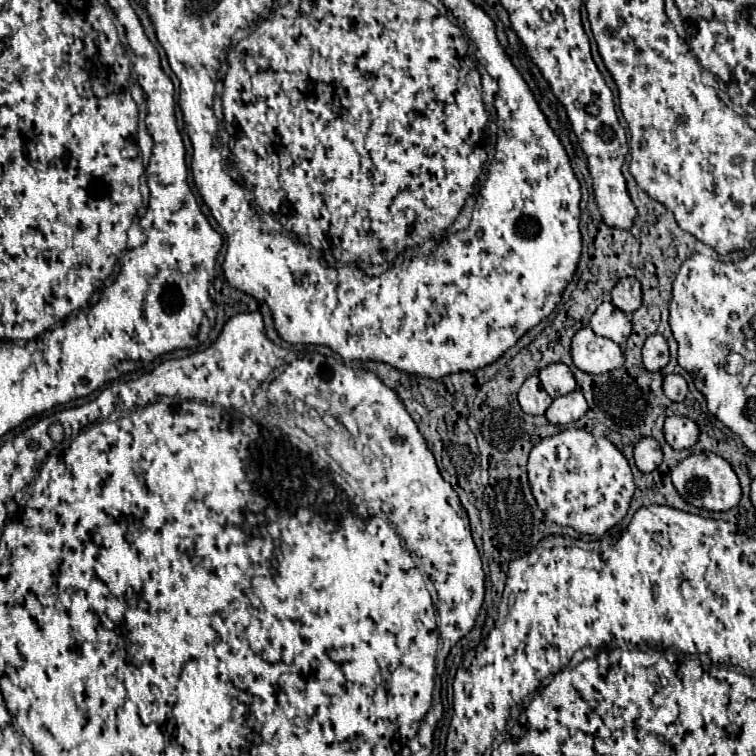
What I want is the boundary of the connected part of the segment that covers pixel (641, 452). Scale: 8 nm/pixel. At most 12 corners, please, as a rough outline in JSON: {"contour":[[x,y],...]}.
{"contour":[[654,437],[634,447],[636,467],[644,473],[662,463],[662,449]]}

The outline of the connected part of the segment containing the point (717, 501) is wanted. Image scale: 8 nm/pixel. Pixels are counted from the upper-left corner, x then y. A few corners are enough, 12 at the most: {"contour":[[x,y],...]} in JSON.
{"contour":[[692,453],[672,471],[694,507],[728,511],[740,503],[732,465]]}

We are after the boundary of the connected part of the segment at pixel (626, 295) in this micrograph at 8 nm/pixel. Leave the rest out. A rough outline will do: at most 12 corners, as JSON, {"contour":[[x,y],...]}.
{"contour":[[622,277],[612,289],[612,303],[634,313],[642,303],[636,277]]}

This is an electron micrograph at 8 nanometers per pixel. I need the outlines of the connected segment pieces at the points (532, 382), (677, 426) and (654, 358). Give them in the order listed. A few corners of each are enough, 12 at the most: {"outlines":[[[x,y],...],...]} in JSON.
{"outlines":[[[538,375],[524,381],[518,401],[524,413],[544,415],[552,397]],[[682,415],[664,423],[664,437],[674,449],[698,441],[698,425]],[[654,333],[646,339],[642,361],[660,371],[670,361],[668,341]]]}

